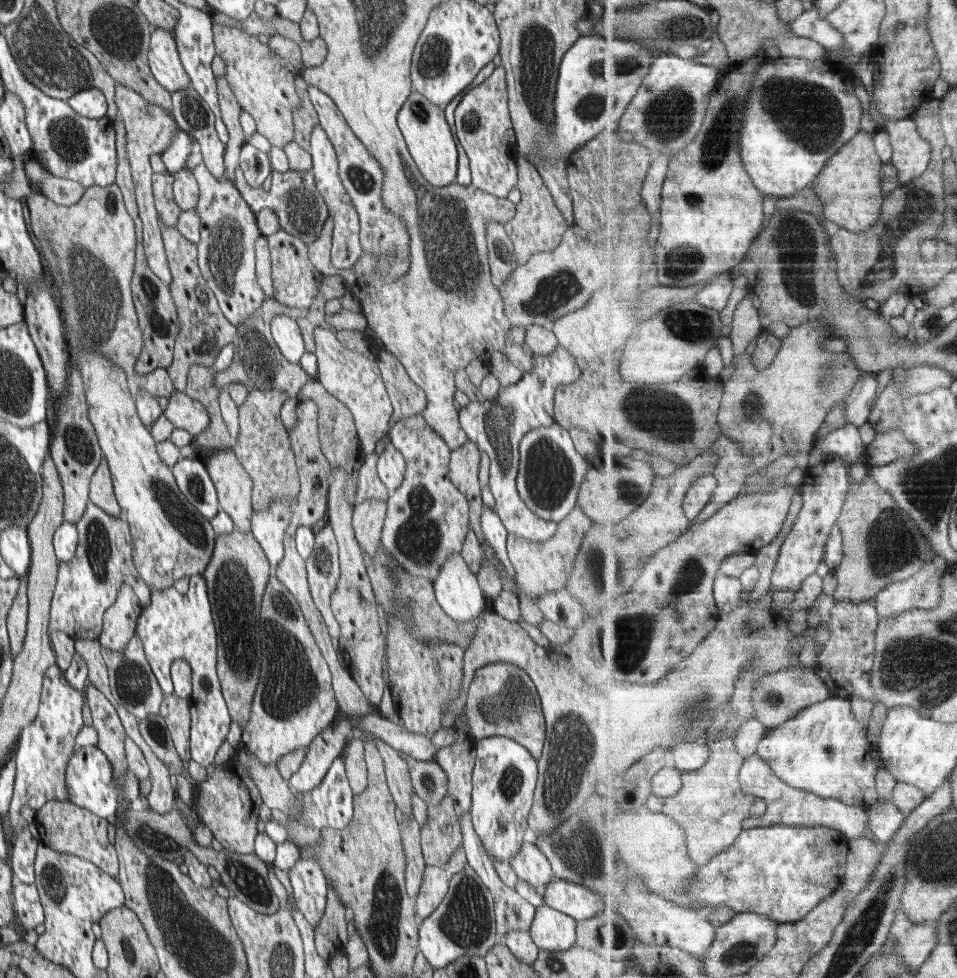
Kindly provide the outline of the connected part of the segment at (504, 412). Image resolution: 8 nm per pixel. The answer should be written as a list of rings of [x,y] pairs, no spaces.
[[[559,344],[550,355],[532,357],[532,371],[510,387],[501,387],[494,401],[472,402],[459,410],[459,421],[470,441],[489,456],[489,487],[495,498],[496,514],[508,534],[530,542],[547,541],[557,529],[557,523],[536,516],[520,498],[516,479],[519,472],[519,444],[534,427],[555,422],[554,393],[558,385],[568,385],[581,377],[583,363]]]

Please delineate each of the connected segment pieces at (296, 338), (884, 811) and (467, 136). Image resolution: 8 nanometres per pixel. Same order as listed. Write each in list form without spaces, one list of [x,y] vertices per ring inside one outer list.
[[[279,314],[270,321],[270,332],[273,342],[287,362],[299,364],[304,355],[305,343],[297,320]]]
[[[880,802],[871,807],[872,821],[870,821],[870,828],[875,834],[876,844],[880,847],[880,842],[892,843],[894,838],[898,837],[898,831],[904,829],[904,824],[908,821],[910,813],[900,810],[898,805],[890,802],[888,804]]]
[[[503,65],[478,86],[463,92],[455,104],[455,138],[467,152],[471,184],[498,198],[507,198],[517,186],[518,148],[508,108],[507,82]]]

